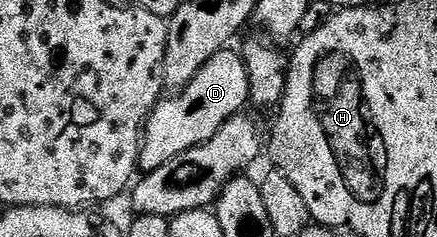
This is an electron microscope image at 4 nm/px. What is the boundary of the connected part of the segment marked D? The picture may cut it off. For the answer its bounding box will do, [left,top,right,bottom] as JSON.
[140,47,249,171]

